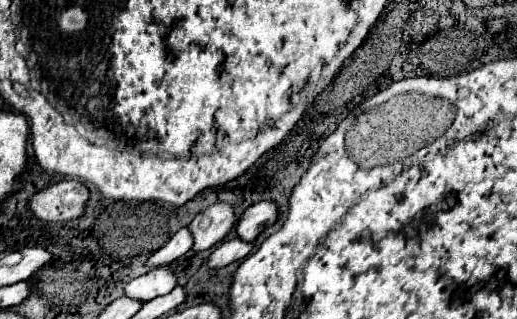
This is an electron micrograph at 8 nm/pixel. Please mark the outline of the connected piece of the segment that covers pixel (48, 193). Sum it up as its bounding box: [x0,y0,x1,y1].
[29,180,89,222]

